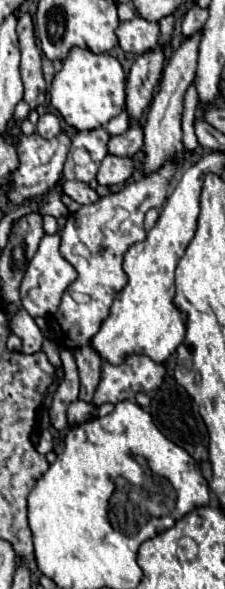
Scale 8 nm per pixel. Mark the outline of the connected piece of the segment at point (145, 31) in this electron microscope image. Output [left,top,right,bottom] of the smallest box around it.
[116,16,158,54]

